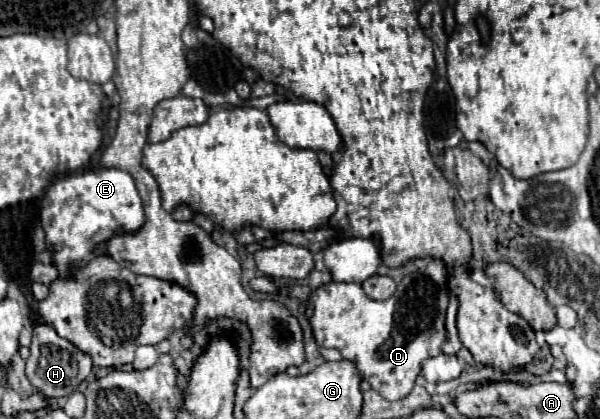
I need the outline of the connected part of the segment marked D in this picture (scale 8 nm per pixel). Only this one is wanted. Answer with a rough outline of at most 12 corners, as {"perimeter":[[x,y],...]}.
{"perimeter":[[448,267],[386,301],[358,283],[310,297],[316,343],[384,399],[406,397],[446,341]]}

